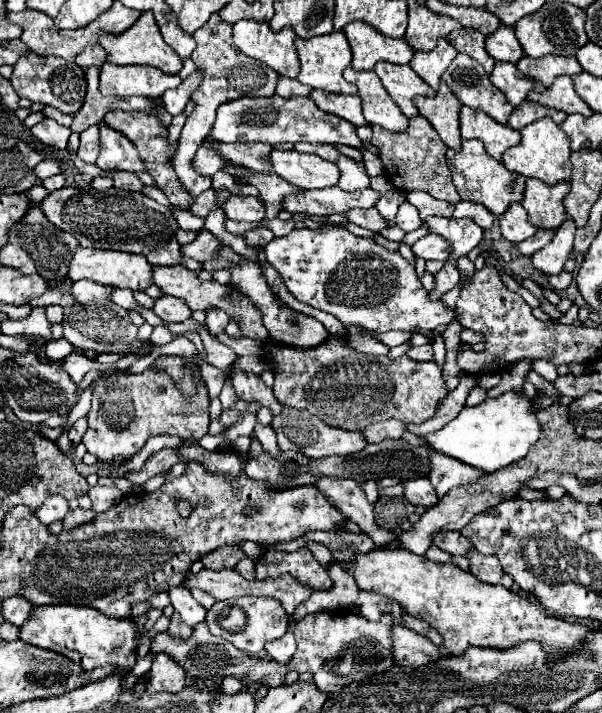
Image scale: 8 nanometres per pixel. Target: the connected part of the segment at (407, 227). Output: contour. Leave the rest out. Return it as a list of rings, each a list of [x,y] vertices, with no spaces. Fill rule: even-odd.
[[[403,202],[403,204],[399,206],[397,216],[395,216],[395,224],[397,224],[403,232],[413,232],[413,230],[417,230],[423,222],[421,222],[421,218],[419,218],[417,208],[415,208],[413,204],[409,204],[409,202]]]

